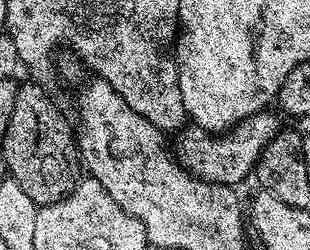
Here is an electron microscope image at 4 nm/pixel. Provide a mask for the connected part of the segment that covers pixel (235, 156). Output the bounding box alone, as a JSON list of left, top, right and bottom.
[175,111,283,187]

